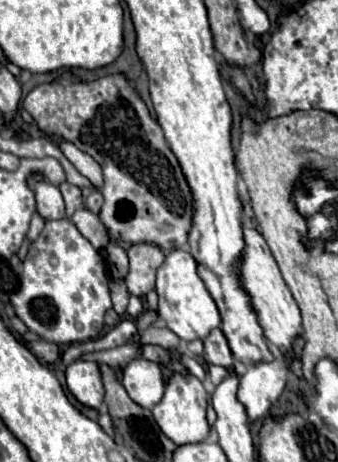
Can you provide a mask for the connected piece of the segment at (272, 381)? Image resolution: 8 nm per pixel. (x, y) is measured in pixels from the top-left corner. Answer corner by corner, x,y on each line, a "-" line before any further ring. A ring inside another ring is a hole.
277,357
271,363
257,363
243,371
237,399
245,407
249,423
265,419
269,407
279,399
289,373
289,359

